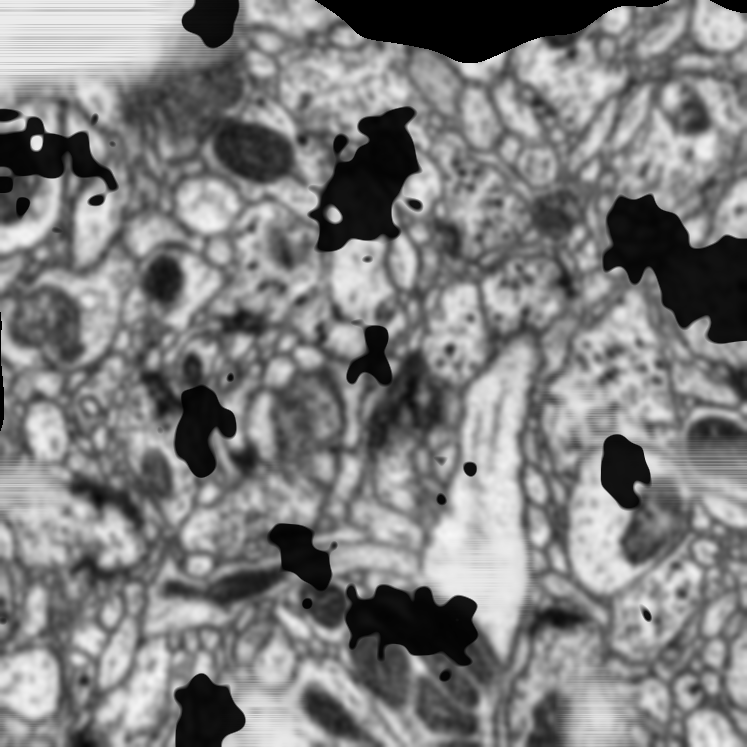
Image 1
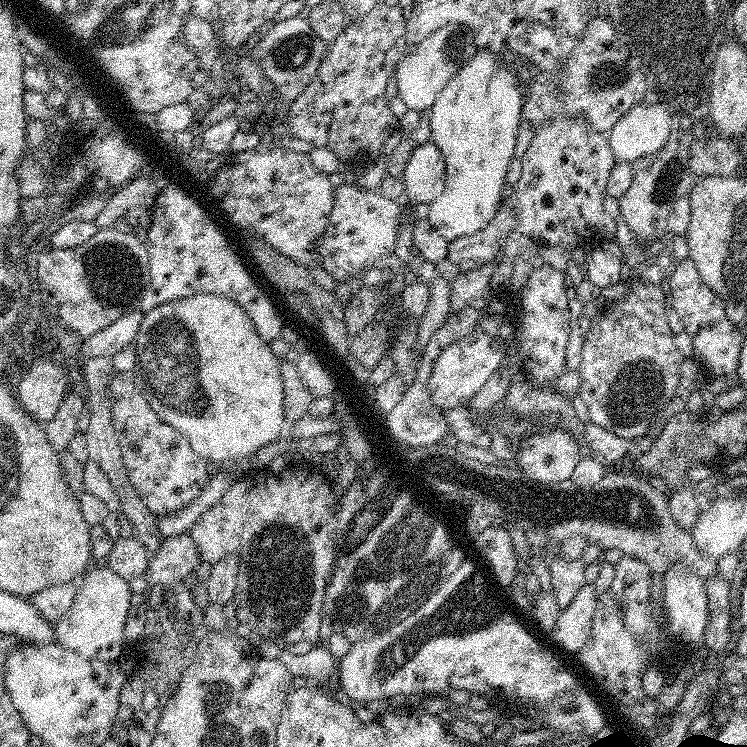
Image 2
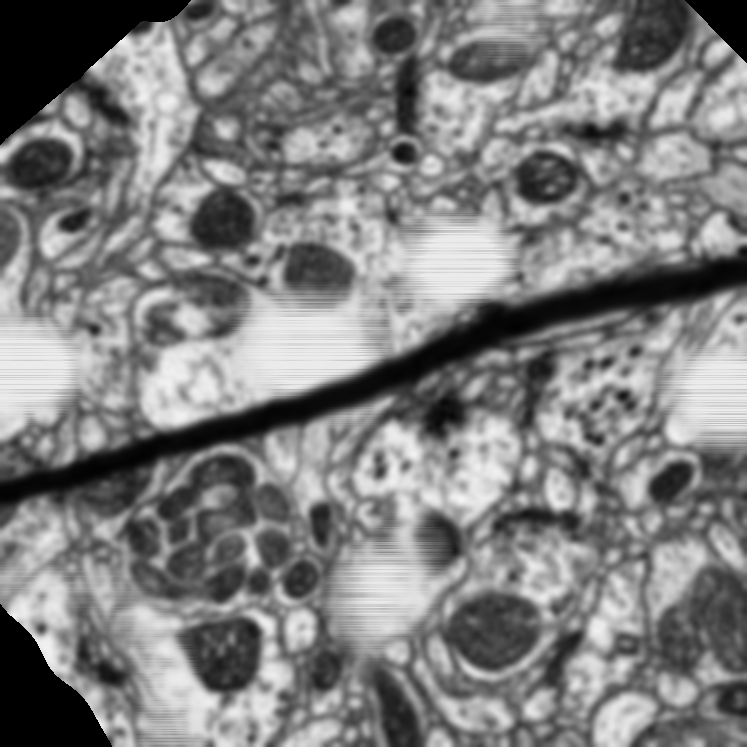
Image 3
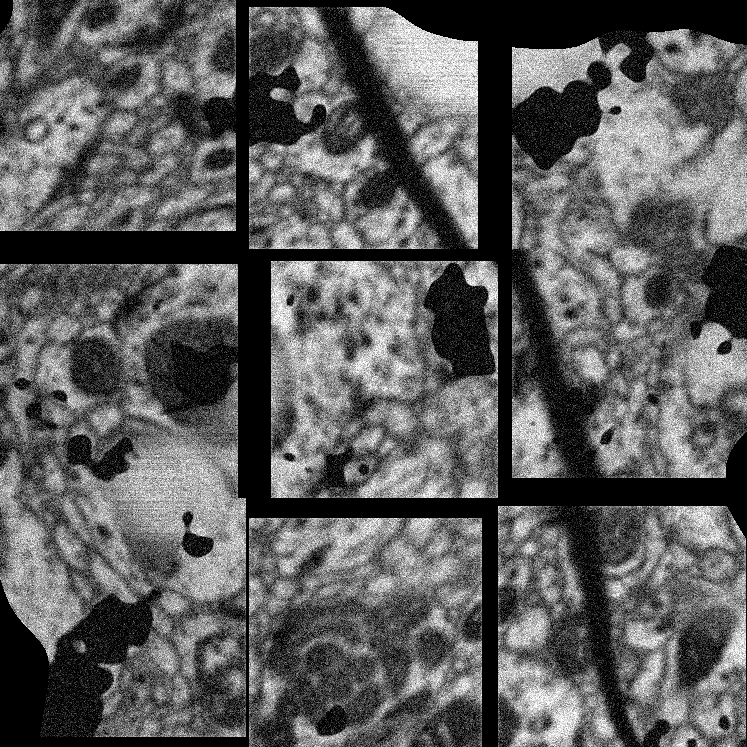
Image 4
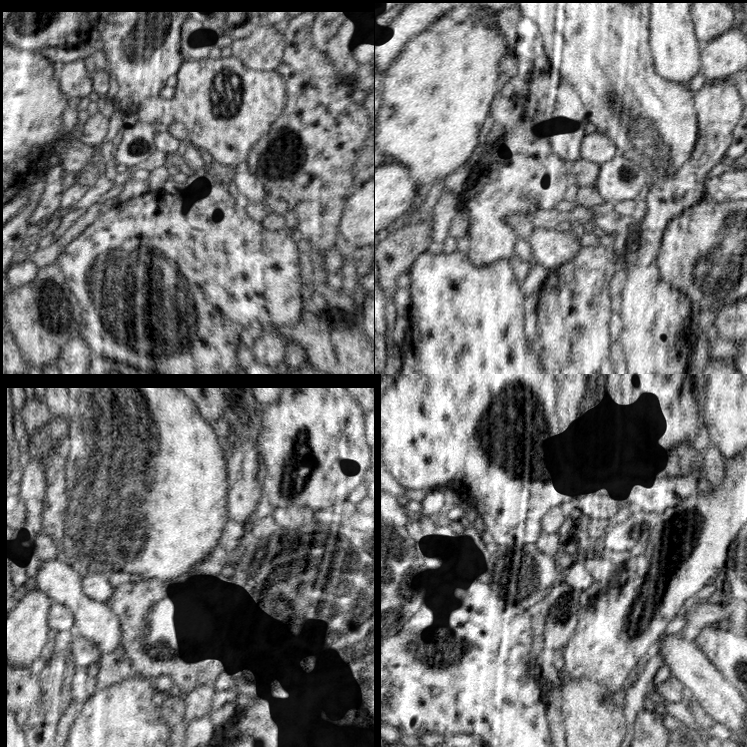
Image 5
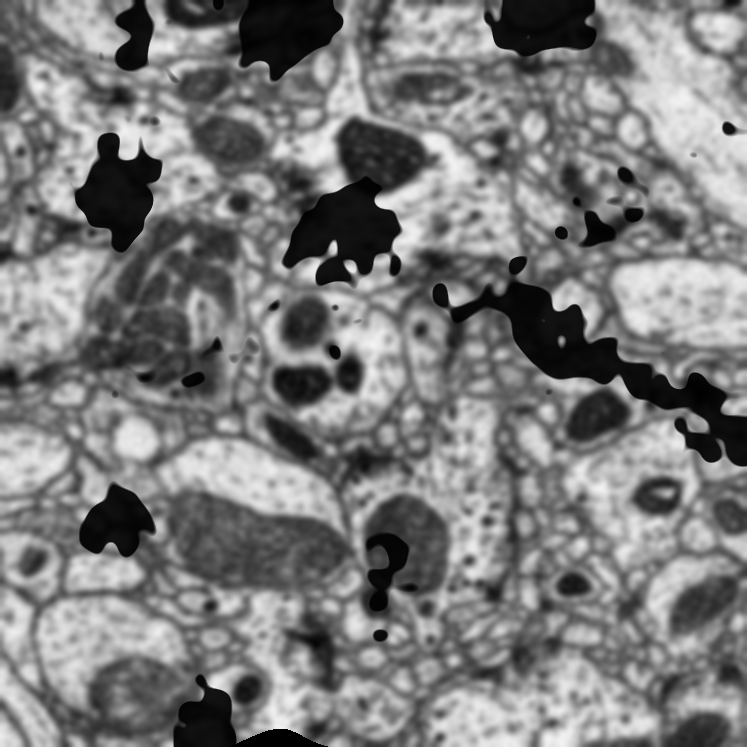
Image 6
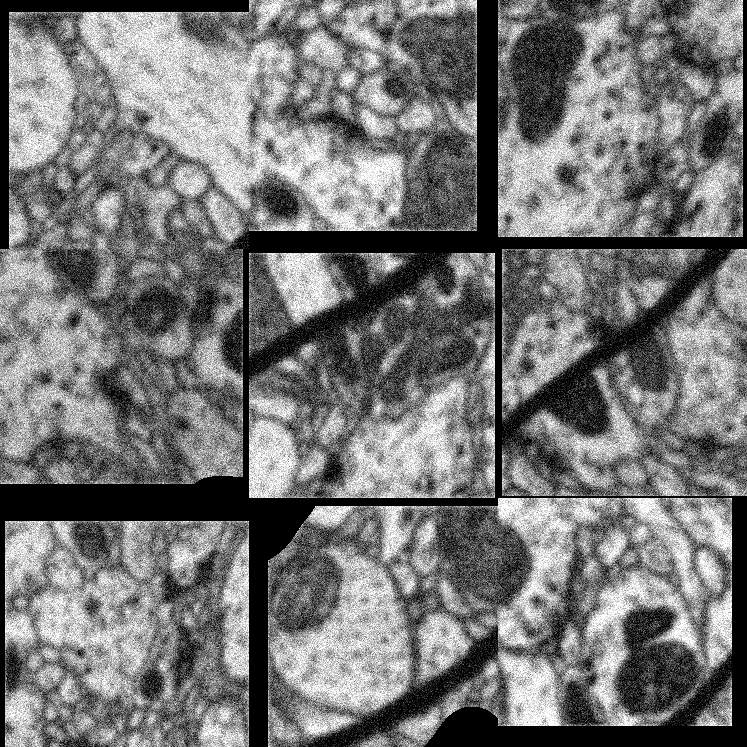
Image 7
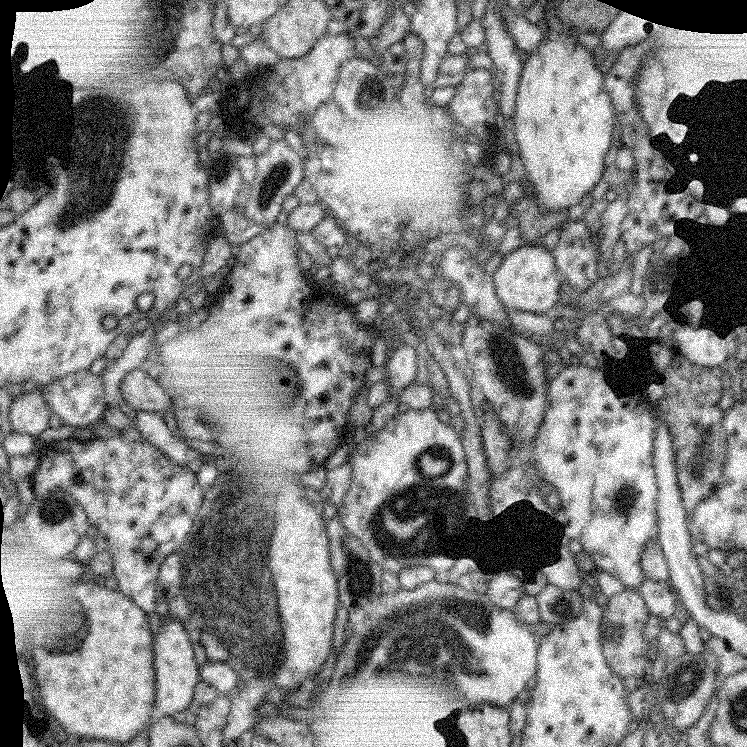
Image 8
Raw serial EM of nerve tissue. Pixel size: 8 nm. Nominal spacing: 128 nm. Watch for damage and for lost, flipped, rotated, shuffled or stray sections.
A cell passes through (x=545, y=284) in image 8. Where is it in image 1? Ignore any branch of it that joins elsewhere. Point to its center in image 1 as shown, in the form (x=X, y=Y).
(x=403, y=257)

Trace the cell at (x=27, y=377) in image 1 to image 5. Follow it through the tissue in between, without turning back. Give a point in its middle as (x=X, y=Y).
(x=737, y=321)

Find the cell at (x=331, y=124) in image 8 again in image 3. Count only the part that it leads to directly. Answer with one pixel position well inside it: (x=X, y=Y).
(x=540, y=84)

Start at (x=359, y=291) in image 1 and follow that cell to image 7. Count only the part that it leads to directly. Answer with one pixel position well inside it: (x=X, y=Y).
(x=26, y=90)

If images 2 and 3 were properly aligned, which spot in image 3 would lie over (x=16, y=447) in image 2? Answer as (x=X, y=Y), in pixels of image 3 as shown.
(x=7, y=251)

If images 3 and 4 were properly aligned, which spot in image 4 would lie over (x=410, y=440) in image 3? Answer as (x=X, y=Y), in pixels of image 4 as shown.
(x=531, y=409)

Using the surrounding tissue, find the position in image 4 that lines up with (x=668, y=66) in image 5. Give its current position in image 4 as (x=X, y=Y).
(x=729, y=208)

